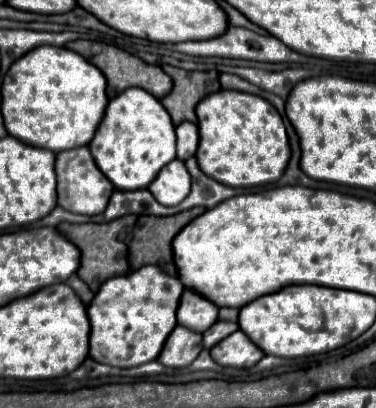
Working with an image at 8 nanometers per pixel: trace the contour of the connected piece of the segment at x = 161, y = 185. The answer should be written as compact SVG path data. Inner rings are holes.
M172 160L170 164L166 164L158 172L156 180L148 186L148 190L164 206L180 204L190 192L190 174L188 174L184 162Z

